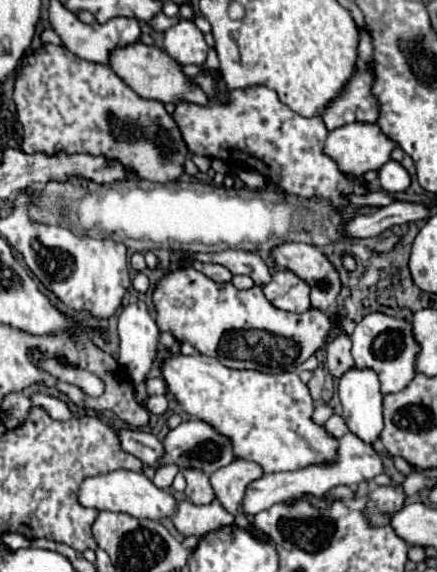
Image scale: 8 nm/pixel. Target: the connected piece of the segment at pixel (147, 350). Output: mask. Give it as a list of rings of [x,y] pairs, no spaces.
[[[138,300],[122,308],[118,316],[120,334],[120,366],[134,384],[146,380],[148,370],[154,364],[160,328],[152,320],[148,306]]]

